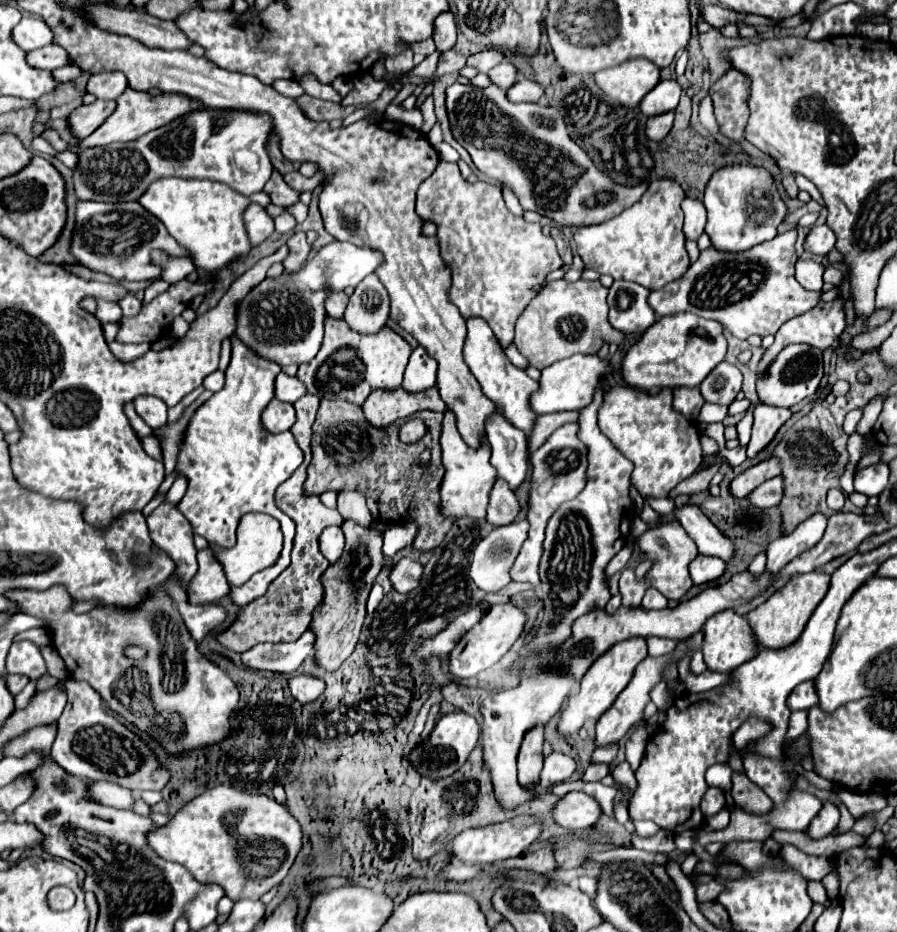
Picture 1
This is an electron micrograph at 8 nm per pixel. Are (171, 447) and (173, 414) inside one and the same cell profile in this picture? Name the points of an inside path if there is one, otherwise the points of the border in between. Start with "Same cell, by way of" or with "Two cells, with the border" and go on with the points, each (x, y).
Two cells, with the border (170, 425), (179, 422), (183, 418), (183, 414), (188, 406), (196, 402), (196, 399), (206, 390)

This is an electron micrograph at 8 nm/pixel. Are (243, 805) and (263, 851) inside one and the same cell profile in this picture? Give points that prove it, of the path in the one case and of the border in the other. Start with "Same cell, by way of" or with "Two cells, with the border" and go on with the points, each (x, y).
Same cell, by way of (253, 806), (246, 831)

